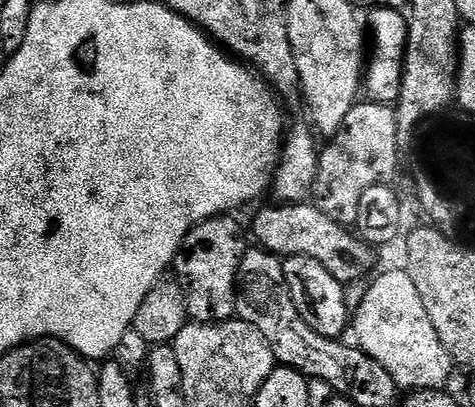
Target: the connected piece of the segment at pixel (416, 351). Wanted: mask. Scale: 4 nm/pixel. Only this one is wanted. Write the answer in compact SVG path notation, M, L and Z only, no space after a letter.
M391 269L381 274L367 289L362 297L359 307L354 310L351 327L355 331L354 340L358 348L371 355L376 362L379 362L387 371L396 377L400 382L413 383L415 387L428 389L441 389L445 387L455 363L442 340L435 332L431 319L427 316L427 309L423 305L423 299L415 288L408 270Z

